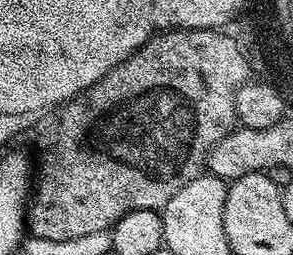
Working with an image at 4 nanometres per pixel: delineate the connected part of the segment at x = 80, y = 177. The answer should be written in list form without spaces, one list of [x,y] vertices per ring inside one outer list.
[[[168,29],[154,34],[145,45],[139,46],[129,57],[123,59],[103,79],[99,79],[91,87],[87,87],[71,100],[64,101],[44,118],[41,130],[37,133],[37,149],[41,158],[35,161],[35,192],[28,198],[25,223],[28,232],[39,239],[79,239],[79,235],[91,235],[91,231],[112,230],[113,224],[120,217],[136,209],[162,210],[165,204],[191,179],[201,176],[207,165],[211,147],[223,139],[235,128],[237,112],[233,89],[245,75],[245,63],[233,46],[233,41],[225,40],[213,33],[185,33],[182,29]]]

